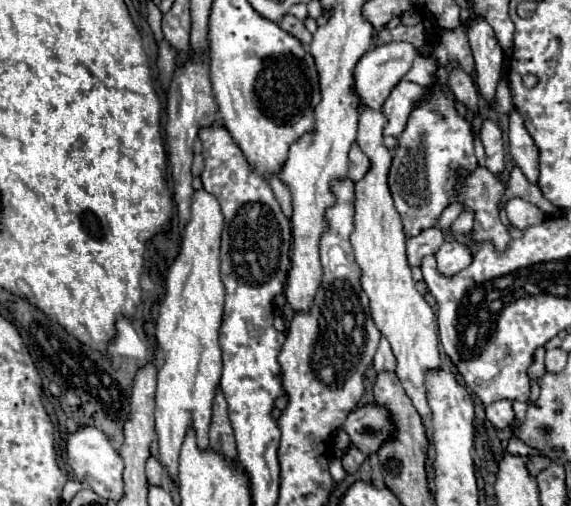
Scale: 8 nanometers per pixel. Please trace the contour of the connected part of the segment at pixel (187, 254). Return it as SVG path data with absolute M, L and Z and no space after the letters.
M203 189L195 191L191 203L191 221L183 231L183 243L179 255L175 257L165 277L167 291L161 301L157 329L155 329L155 337L163 353L163 365L157 373L157 391L155 391L155 433L159 437L159 463L171 481L177 481L177 459L189 427L195 429L195 439L199 443L199 449L205 449L209 445L207 431L211 423L211 405L221 377L219 325L223 317L223 299L225 299L225 287L221 283L221 273L219 273L221 231L223 231L223 215L217 199Z

